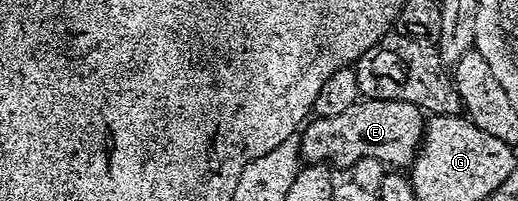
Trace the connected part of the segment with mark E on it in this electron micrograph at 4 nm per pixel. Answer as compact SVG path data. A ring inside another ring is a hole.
M361 99L357 104L347 107L347 111L343 111L343 115L313 117L299 133L301 156L306 162L328 163L333 167L337 167L337 165L350 167L358 163L359 159L364 159L367 156L373 156L386 167L403 167L399 165L409 167L417 157L417 148L420 147L421 138L425 135L426 124L426 114L415 103Z

